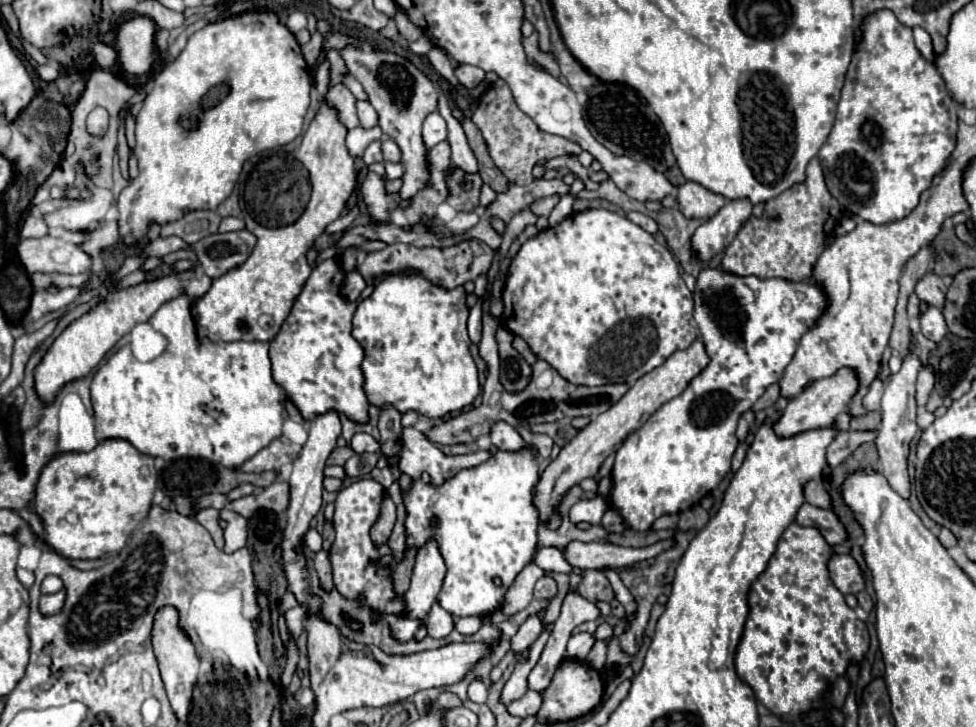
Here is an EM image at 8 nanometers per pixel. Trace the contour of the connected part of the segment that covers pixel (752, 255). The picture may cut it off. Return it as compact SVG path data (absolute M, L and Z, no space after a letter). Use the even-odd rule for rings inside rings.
M812 158L806 168L806 182L792 186L782 192L776 200L766 204L766 212L760 218L748 218L740 228L734 242L726 248L720 268L736 276L756 276L760 280L784 278L790 282L802 282L810 278L812 266L820 252L826 248L826 236L832 234L838 224L842 210L838 200L828 192L824 182L824 172L818 158ZM774 218L780 218L776 222Z

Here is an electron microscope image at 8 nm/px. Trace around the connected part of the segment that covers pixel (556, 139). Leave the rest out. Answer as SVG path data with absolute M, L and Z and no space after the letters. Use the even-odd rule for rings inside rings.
M496 80L494 84L488 86L488 90L482 94L478 100L478 108L472 114L472 122L478 126L482 132L488 152L504 176L514 182L524 186L526 182L532 182L532 168L536 164L544 164L550 158L564 156L564 154L580 154L582 148L576 142L570 142L562 136L554 136L548 132L542 132L530 116L526 116L514 102L514 96L504 80Z

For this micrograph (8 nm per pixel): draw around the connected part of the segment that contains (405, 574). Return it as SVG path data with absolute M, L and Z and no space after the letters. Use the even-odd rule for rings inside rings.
M410 550L410 554L406 554L406 558L402 558L402 562L398 562L396 566L396 572L394 572L394 594L396 596L402 596L408 590L412 566L414 566L414 550Z

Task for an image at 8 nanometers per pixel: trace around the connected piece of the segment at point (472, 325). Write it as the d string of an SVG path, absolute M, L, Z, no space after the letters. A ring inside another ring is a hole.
M480 298L470 310L470 318L468 318L468 334L472 344L480 342L480 332L482 332L482 302L484 298Z

